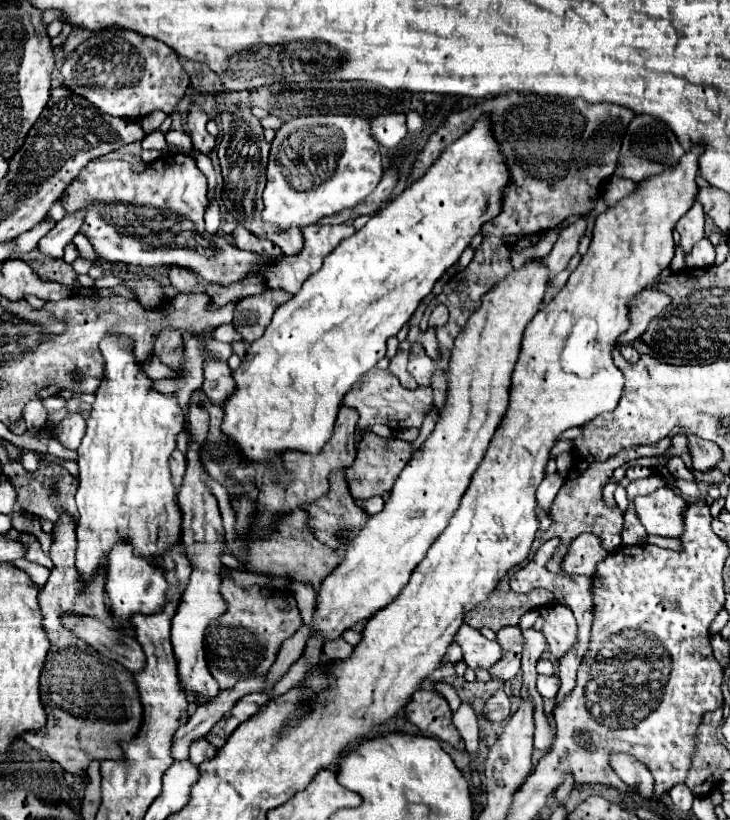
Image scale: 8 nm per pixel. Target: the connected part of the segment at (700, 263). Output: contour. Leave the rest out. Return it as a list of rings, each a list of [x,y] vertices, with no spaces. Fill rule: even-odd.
[[[706,237],[702,241],[698,241],[692,247],[692,251],[684,257],[684,263],[690,269],[702,269],[702,267],[712,265],[714,263],[714,247],[712,247],[712,243]]]

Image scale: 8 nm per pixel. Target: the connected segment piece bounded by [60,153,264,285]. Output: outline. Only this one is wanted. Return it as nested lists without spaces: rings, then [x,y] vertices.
[[[170,153],[166,157],[148,163],[144,171],[134,171],[128,161],[90,161],[80,175],[66,187],[60,197],[66,215],[76,211],[84,211],[84,223],[80,233],[88,237],[94,251],[110,261],[122,261],[126,265],[140,267],[156,267],[156,265],[178,265],[184,269],[192,269],[208,283],[232,285],[240,281],[250,271],[262,269],[264,255],[256,255],[252,251],[236,249],[222,237],[210,237],[204,229],[204,213],[210,203],[206,177],[196,167],[196,161],[186,153]]]

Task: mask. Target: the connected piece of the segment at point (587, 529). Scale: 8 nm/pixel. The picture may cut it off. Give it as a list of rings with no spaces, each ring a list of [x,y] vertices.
[[[610,457],[604,465],[602,465],[602,461],[592,461],[592,465],[590,463],[584,465],[584,461],[582,461],[568,471],[566,481],[560,487],[560,493],[556,495],[556,499],[550,507],[552,525],[546,531],[538,531],[538,537],[560,537],[560,547],[556,549],[554,557],[546,563],[548,571],[560,573],[560,563],[562,563],[562,557],[564,557],[566,549],[582,533],[596,535],[602,541],[604,549],[616,549],[622,543],[622,537],[620,537],[620,533],[622,533],[622,511],[620,509],[608,509],[604,505],[604,499],[602,499],[602,485],[608,483],[608,479],[612,477],[610,473],[616,467],[618,465]]]

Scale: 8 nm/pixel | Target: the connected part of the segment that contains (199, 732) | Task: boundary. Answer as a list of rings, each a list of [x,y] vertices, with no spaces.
[[[256,677],[256,679],[250,679],[250,681],[238,681],[236,689],[222,691],[210,703],[200,703],[196,713],[188,719],[188,725],[182,725],[174,735],[174,745],[172,745],[174,747],[172,749],[174,761],[188,759],[190,743],[202,739],[214,727],[214,723],[220,721],[224,717],[224,713],[234,707],[234,703],[240,697],[244,697],[252,691],[264,691],[264,677]]]

